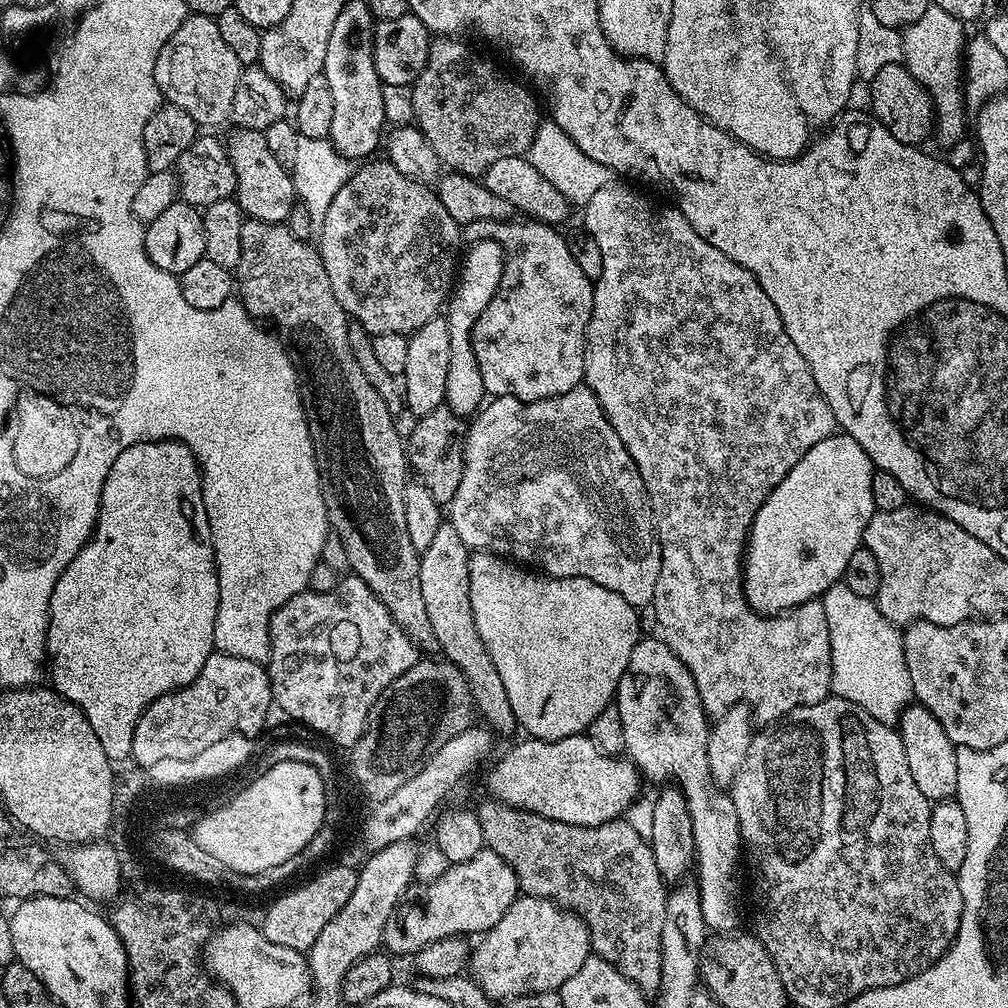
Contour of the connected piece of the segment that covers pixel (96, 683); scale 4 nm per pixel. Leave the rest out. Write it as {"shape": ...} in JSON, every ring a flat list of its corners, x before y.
{"shape":[[151,440,130,446,114,458,114,466,102,486,100,495,100,512,96,515,96,528,88,543,82,546,80,553,73,558,70,566,62,570,58,582,54,586,54,594,48,607,48,646,46,660,52,664,51,687,70,703,76,704,86,714,90,726,94,726,94,734,98,734,98,742,102,742,102,750,110,758,132,755,134,742,134,726,138,718,150,706,152,700,162,694,174,692,176,689,194,682,198,678,198,670,206,666,206,658,210,658,216,647,214,642,214,622,218,614,220,591,218,590,218,574,216,559,212,549,210,522,206,518,204,491,200,485,200,470,194,454,182,442,177,440]]}

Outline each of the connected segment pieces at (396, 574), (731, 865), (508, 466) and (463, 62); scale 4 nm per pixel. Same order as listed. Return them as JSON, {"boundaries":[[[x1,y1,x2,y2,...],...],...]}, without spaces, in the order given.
{"boundaries":[[[248,218,242,226,242,252,234,276,234,288,240,303,253,320,276,327,274,336,283,346,296,372,304,417,312,435,316,465,320,467,320,487,324,490,328,523,346,548,349,569,362,578,370,590,374,590,386,610,390,610,394,622,402,626,404,633,421,653,435,653,438,645,434,629,430,627,430,617,426,615,426,601,422,599,420,557,414,546,410,546,410,533,406,530,404,488,410,479,406,444,402,432,400,436,392,421,393,409,388,407,378,390,370,386,366,374,362,374,362,366,358,366,350,350,350,317,344,313,342,306,338,306,334,290,330,290,330,278,326,278,319,251,309,241,294,238,285,223,271,224]],[[642,638,634,646,634,654,630,654,630,662,626,662,626,674,622,674,622,682,618,682,614,703,618,706,618,714,622,714,623,751,635,764,637,772,647,783,649,780,655,786,671,782,679,787,680,793,686,798,694,838,694,872,700,875,698,887,704,923,713,933,731,933,740,920,740,880,736,877,736,867,740,860,742,864,742,841,738,814,731,795,717,788,712,781,710,758,706,758,710,717,702,706,702,698,698,694,698,686,694,686,690,670,686,670,684,663,676,657,674,650,670,650,664,639]],[[586,386,566,390,566,394,558,394,545,400,519,400,517,396,510,395,489,399,471,417,464,433,464,469,462,480,458,482,458,490,454,490,450,511,450,522,454,530,458,530,458,538,462,538,462,542,470,550,495,552,497,556,531,566,546,576,590,578,590,582,598,582,598,586,606,586,606,590,622,594,622,598,626,598,626,602,630,602,637,610,643,609,643,604,645,607,652,603,654,586,658,586,658,574,662,570,660,537,656,534,652,508,648,504,648,495,644,492,644,483,638,474,638,466,634,466,626,446,622,446,622,438,618,438,614,426,610,426,598,398]],[[436,36,429,43,426,66,410,85,412,116,416,119,413,120,415,127,420,129,426,142,434,146,434,154,438,154,445,169,480,178,500,158,524,156,527,153,540,125,542,108,538,100,536,105,531,87,523,88,518,81,503,76,488,60,476,60,475,54,460,40,463,39]]]}

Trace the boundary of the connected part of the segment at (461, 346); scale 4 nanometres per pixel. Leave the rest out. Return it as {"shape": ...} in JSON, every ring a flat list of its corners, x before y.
{"shape":[[480,240,477,244,471,245,467,249,468,253,463,253,462,263,458,268,458,275,454,280,454,287,451,289,450,295,446,301,446,319,448,322,448,338,449,338,449,350,450,350,450,364,446,366,446,392,444,394,444,404,450,410,454,410,458,415,468,418,473,415,485,403,486,393,484,390,484,383,482,382,482,370,478,370,478,360,474,358,474,352,472,350,472,327,474,326,474,322,478,320,480,315,482,314,482,310,486,308,488,303,490,302,490,298,494,296,496,293,496,287,498,286,498,282,502,282,502,270,504,269,504,247,498,243,496,240]]}

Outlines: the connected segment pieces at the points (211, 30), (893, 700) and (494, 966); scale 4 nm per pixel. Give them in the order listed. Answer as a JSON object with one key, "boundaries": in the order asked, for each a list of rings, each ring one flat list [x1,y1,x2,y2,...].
{"boundaries":[[[189,14,178,26,178,30,174,30,174,34,170,34,170,38,164,43,154,62,154,78,156,85,160,87,161,97,167,103,186,110,186,114,190,114,190,118,194,118,194,122,198,126,220,124,231,117,234,90,238,90,238,78,241,71,242,66,238,62,238,58,234,58,234,50,230,50,230,46,226,46,215,19,199,14]],[[842,582,830,586,830,590,824,592,822,603,826,610,826,626,830,626,831,695,846,698,846,702,854,702,854,706,862,706,862,710,866,710,870,718,878,718,878,722,895,725,899,721,900,713,914,700,910,670,906,670,903,631,884,617,882,610,878,610,875,599,854,594,854,590,850,590,850,586]],[[523,894,516,897,516,901,510,906,510,910,506,910,506,914,502,914,502,922,498,922,498,926,483,933,477,940,480,941,474,944,470,952,470,976,488,995,489,1000,497,1002,559,990,566,982,566,978,571,978,592,952,588,927,584,925,580,916,567,912,565,908,559,908,546,898]]]}

